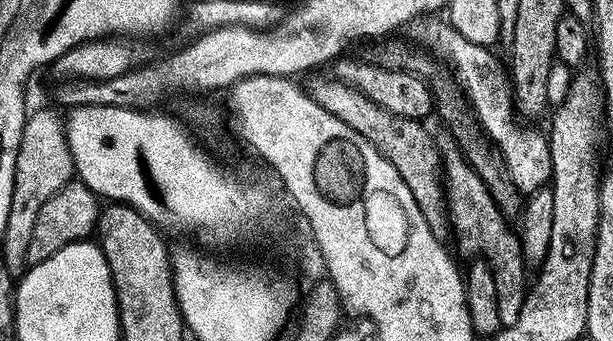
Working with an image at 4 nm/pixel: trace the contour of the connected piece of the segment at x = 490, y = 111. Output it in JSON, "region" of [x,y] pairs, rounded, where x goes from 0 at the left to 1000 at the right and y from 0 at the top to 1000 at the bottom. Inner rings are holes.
{"region":[[[698,53],[690,65],[679,65],[670,73],[669,88],[672,88],[680,123],[685,126],[680,132],[688,135],[688,126],[692,126],[693,132],[690,132],[690,138],[697,144],[711,176],[723,182],[726,191],[729,191],[728,185],[737,188],[739,205],[744,208],[744,217],[741,217],[742,232],[749,238],[755,267],[762,273],[763,282],[765,276],[770,279],[770,299],[767,287],[767,305],[768,311],[772,305],[780,323],[780,340],[790,370],[786,372],[788,384],[817,440],[824,469],[825,499],[840,551],[852,569],[869,569],[881,551],[889,548],[896,537],[900,510],[900,466],[896,452],[892,396],[886,384],[881,387],[871,375],[855,375],[838,358],[842,323],[834,255],[822,252],[822,258],[816,258],[808,270],[808,264],[803,261],[809,246],[808,229],[796,223],[790,235],[790,185],[796,176],[798,144],[788,129],[775,129],[760,111],[754,111],[750,91],[747,91],[746,82],[732,76],[723,56],[718,56],[719,62],[705,56],[711,53]]]}

